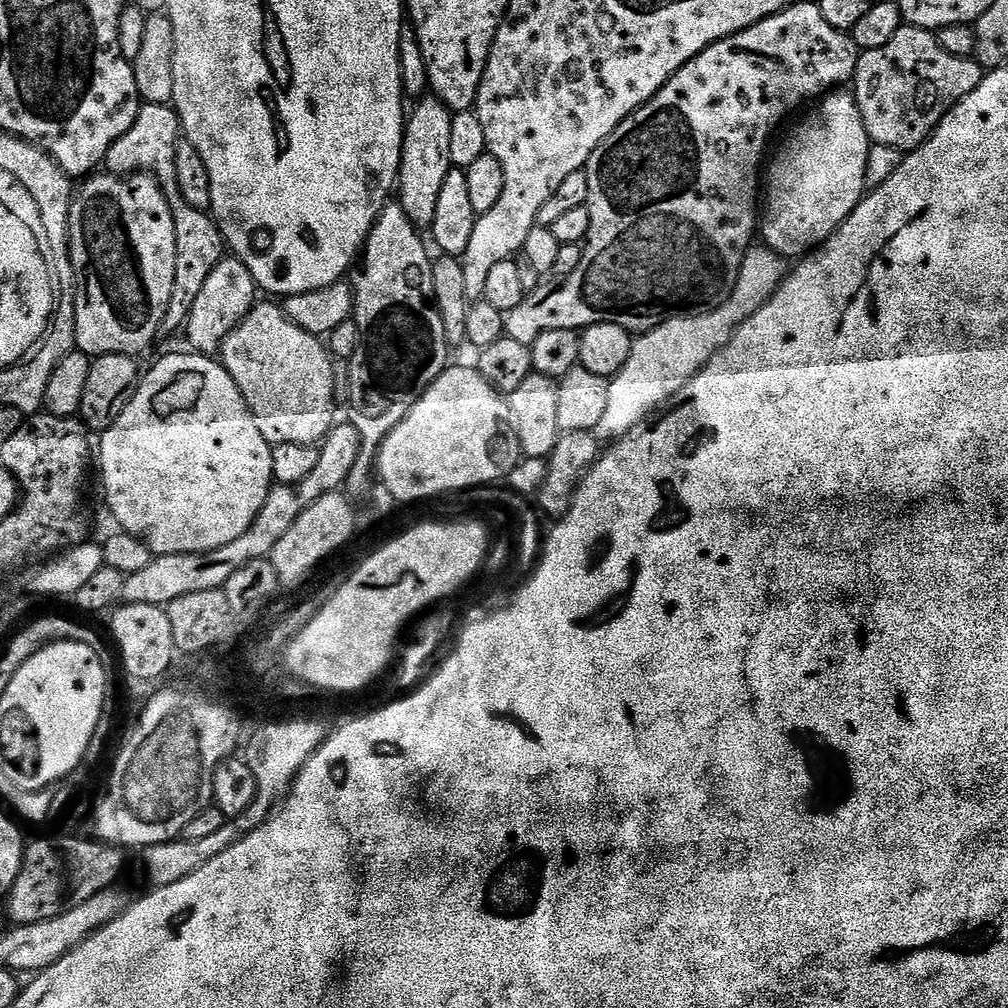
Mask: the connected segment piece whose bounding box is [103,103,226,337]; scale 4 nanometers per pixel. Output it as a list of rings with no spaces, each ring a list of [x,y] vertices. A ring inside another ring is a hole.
[[[141,103],[138,118],[134,118],[134,126],[110,146],[103,167],[113,176],[130,176],[133,174],[151,174],[160,184],[162,194],[172,211],[174,230],[176,231],[176,273],[174,274],[174,290],[170,290],[170,306],[166,306],[166,314],[160,323],[159,335],[172,336],[183,329],[188,322],[188,315],[194,306],[194,298],[202,290],[206,278],[214,274],[214,266],[218,266],[226,258],[224,236],[215,220],[208,212],[194,210],[186,198],[182,198],[182,190],[178,190],[178,174],[174,170],[174,154],[176,145],[182,139],[180,116],[172,104]]]

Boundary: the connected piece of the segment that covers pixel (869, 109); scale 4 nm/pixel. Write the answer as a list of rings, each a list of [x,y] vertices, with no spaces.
[[[902,26],[886,46],[869,52],[861,51],[860,61],[854,77],[856,105],[862,114],[862,122],[868,131],[872,144],[894,146],[902,154],[920,147],[942,122],[945,114],[952,109],[970,90],[984,81],[986,72],[975,58],[946,54],[939,39],[929,29]]]

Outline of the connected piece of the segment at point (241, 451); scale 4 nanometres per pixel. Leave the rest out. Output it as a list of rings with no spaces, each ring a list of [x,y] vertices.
[[[184,352],[162,357],[143,373],[122,418],[102,433],[100,444],[98,440],[98,464],[100,460],[108,508],[119,527],[141,540],[153,557],[213,552],[234,538],[242,538],[274,487],[273,445],[262,438],[234,378],[219,359]]]

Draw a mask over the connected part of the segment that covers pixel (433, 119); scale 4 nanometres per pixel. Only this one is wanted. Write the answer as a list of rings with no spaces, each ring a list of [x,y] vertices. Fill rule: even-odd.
[[[432,94],[425,95],[416,105],[418,106],[413,112],[411,109],[407,113],[404,125],[398,202],[412,224],[421,230],[428,230],[434,222],[442,182],[446,182],[446,174],[450,174],[454,166],[450,158],[450,126],[453,113]]]

